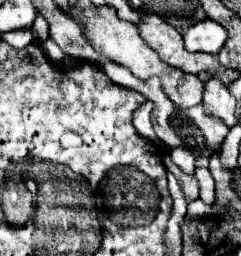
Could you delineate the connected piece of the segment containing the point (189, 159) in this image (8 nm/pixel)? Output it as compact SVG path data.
M171 150L171 160L185 172L185 174L193 174L195 172L195 158L193 154L189 154L189 150Z

